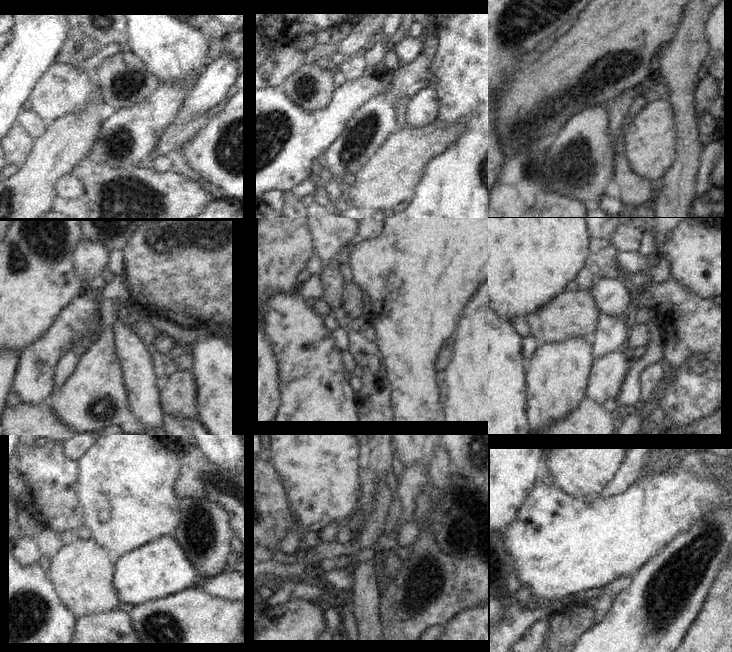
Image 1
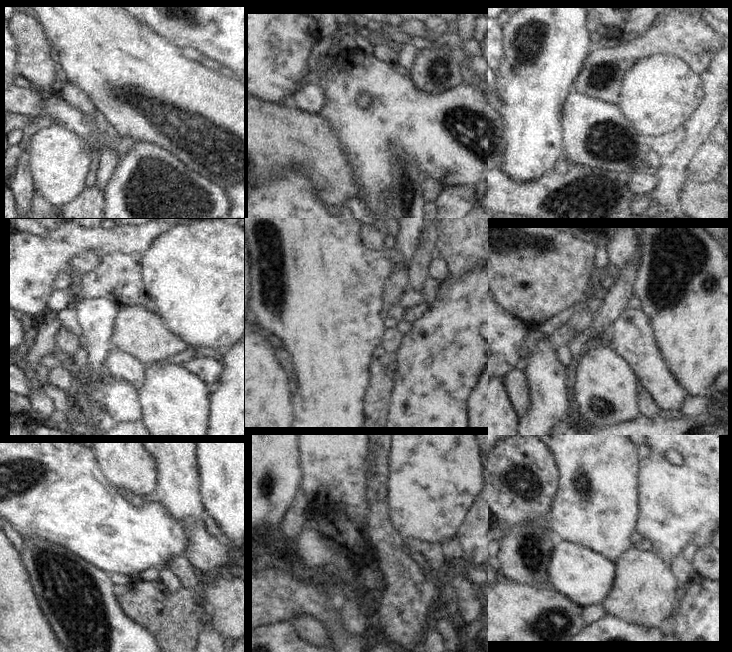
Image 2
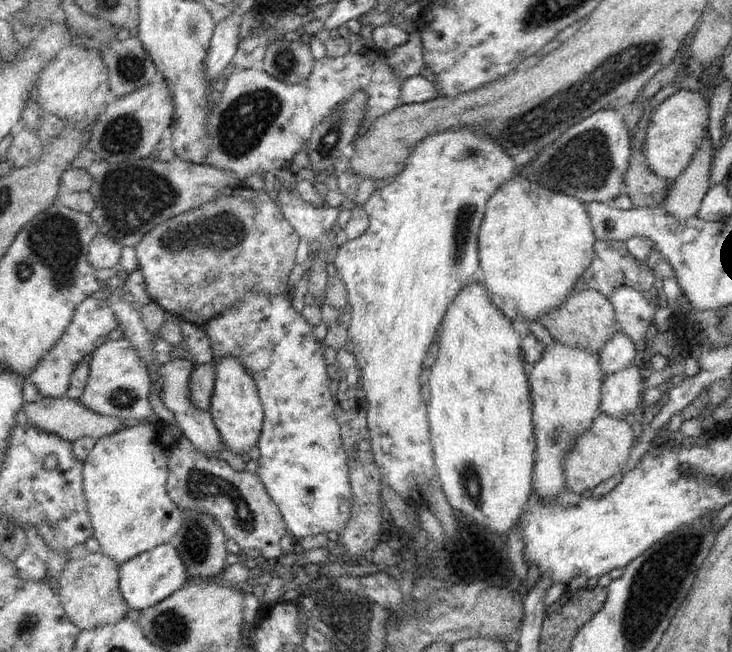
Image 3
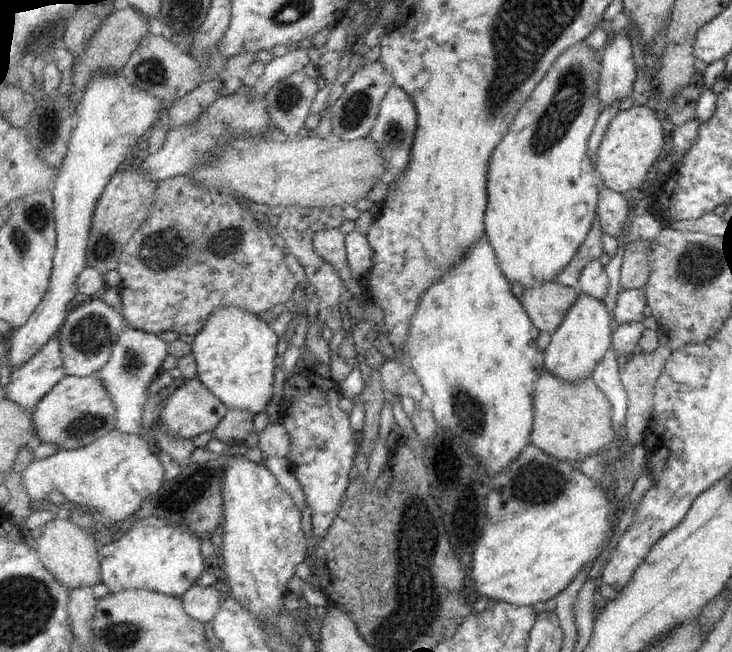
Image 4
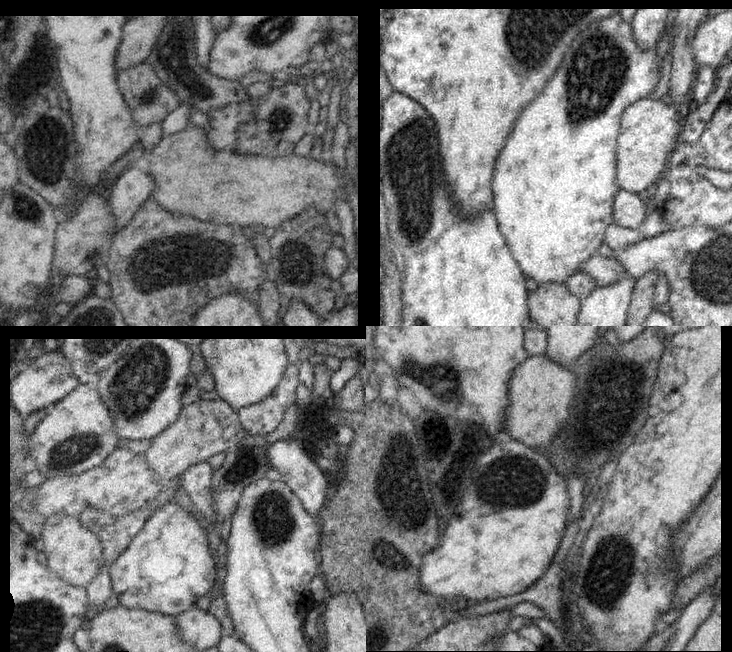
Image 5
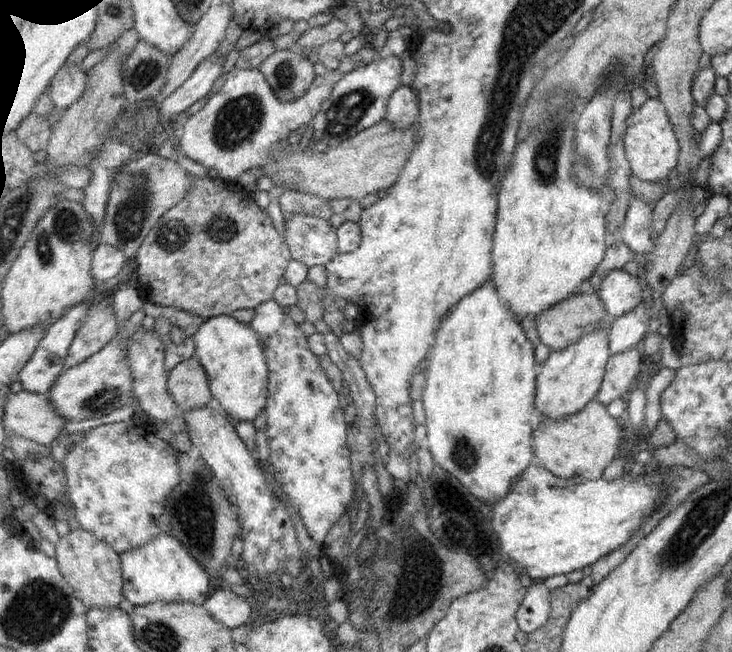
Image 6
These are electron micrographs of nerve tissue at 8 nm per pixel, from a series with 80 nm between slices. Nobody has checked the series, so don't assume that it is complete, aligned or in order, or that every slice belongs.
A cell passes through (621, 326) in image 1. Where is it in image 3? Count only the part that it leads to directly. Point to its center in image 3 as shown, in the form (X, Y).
(621, 352)

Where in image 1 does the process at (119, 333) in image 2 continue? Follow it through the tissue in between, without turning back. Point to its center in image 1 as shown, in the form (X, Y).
(575, 314)

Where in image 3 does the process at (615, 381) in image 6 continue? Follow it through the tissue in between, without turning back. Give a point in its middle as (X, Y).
(624, 396)

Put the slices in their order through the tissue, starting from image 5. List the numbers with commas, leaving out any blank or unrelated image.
5, 4, 6, 1, 3, 2

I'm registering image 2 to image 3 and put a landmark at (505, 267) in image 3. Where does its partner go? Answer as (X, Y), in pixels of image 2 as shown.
(228, 297)

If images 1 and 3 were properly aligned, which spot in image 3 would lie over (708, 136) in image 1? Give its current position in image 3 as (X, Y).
(725, 129)

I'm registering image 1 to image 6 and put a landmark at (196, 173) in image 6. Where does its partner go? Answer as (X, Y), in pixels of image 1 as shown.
(196, 190)

